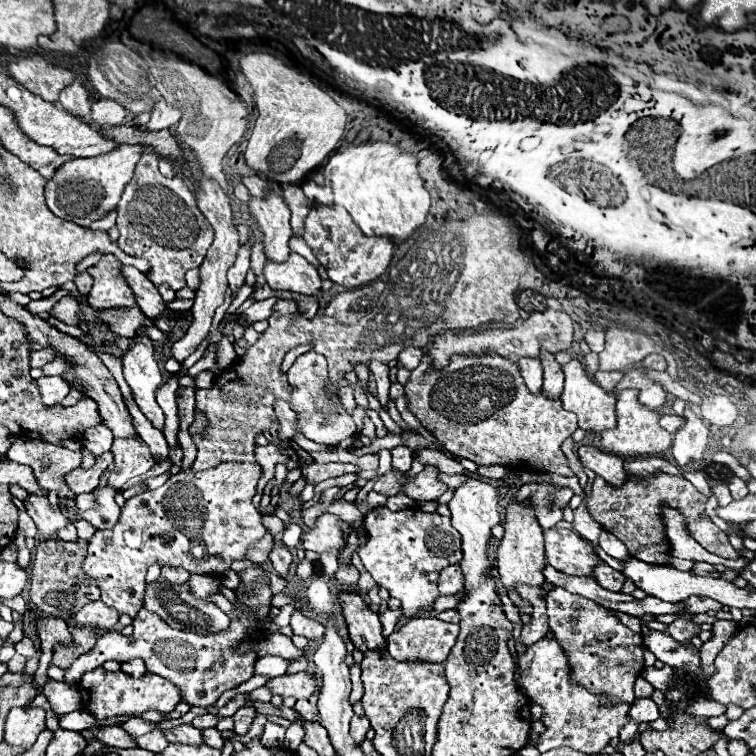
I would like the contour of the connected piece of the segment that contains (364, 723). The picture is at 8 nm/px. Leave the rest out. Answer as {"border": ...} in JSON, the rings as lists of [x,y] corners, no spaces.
{"border":[[[358,715],[352,717],[352,721],[350,721],[350,735],[354,737],[356,743],[362,743],[366,739],[368,729],[370,729],[370,721],[368,721],[366,715],[364,717],[358,717]]]}

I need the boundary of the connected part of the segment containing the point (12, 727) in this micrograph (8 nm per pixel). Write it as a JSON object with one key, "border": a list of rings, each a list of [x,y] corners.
{"border":[[[26,707],[26,709],[12,709],[6,717],[4,741],[10,745],[30,747],[38,733],[46,729],[44,725],[44,709],[40,707]]]}

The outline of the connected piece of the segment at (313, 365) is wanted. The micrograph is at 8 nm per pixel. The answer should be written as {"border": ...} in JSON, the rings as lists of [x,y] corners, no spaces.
{"border":[[[308,351],[300,355],[288,371],[288,383],[292,385],[290,407],[298,415],[298,423],[296,423],[298,433],[326,447],[336,447],[336,443],[340,443],[342,439],[356,435],[356,423],[352,421],[352,415],[342,407],[338,399],[334,399],[334,389],[330,387],[328,381],[324,355],[318,355],[316,351]]]}

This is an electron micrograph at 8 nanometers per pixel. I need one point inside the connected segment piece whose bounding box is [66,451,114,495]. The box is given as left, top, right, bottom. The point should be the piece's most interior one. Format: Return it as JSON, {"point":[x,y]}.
{"point":[82,480]}

